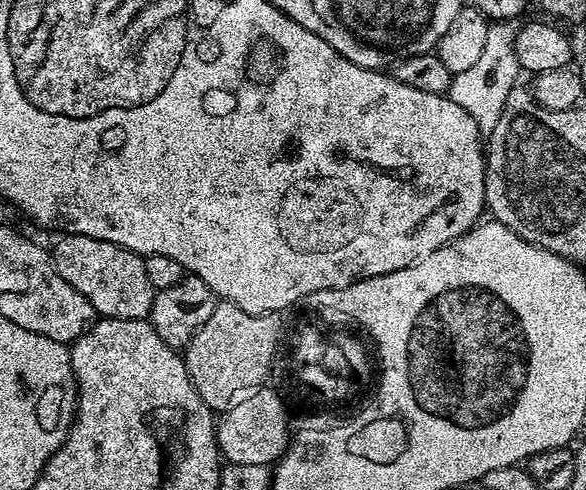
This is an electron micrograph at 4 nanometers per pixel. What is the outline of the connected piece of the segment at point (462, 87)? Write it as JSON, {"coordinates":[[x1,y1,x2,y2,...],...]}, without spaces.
{"coordinates":[[511,21,488,24,485,51,481,51,481,59,477,59,473,67,456,73,451,78,451,101,473,115,473,123,477,123,480,134,483,135,491,133,493,127,497,127,497,119,501,119,501,110,505,108,505,99,509,99,509,91,515,89,521,77,519,60,515,54,517,29,513,26]]}

